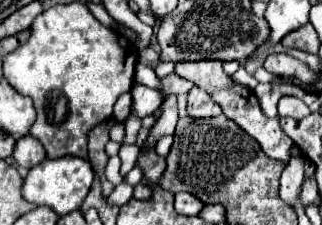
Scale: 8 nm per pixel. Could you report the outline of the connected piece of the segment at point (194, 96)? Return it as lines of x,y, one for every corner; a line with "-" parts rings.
193,87
193,91
189,91
187,111
191,117
217,117
223,113
221,107
209,97
209,93
199,87

